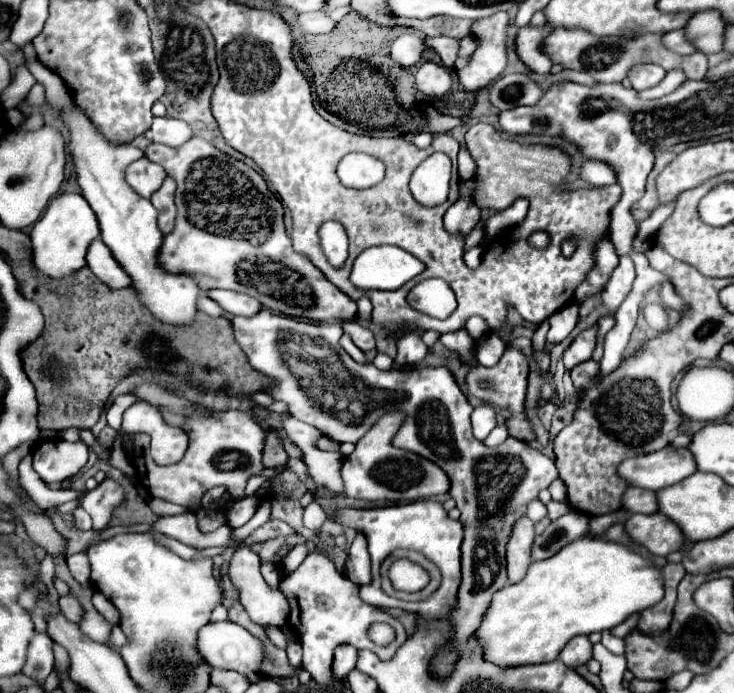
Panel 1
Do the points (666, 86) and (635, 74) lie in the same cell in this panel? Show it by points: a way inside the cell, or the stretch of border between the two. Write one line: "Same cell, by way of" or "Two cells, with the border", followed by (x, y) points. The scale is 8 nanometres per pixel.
Two cells, with the border (637, 92), (646, 89), (651, 89), (652, 87), (659, 85), (664, 80), (664, 77), (667, 75), (667, 72)

